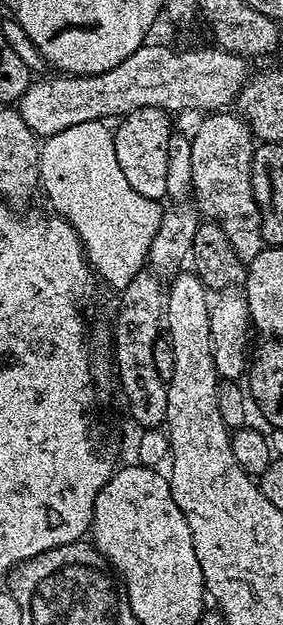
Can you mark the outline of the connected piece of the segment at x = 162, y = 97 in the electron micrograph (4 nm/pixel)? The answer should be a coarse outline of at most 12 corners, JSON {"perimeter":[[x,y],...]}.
{"perimeter":[[153,41],[95,75],[31,82],[47,137],[136,109],[218,113],[248,82],[217,45]]}

